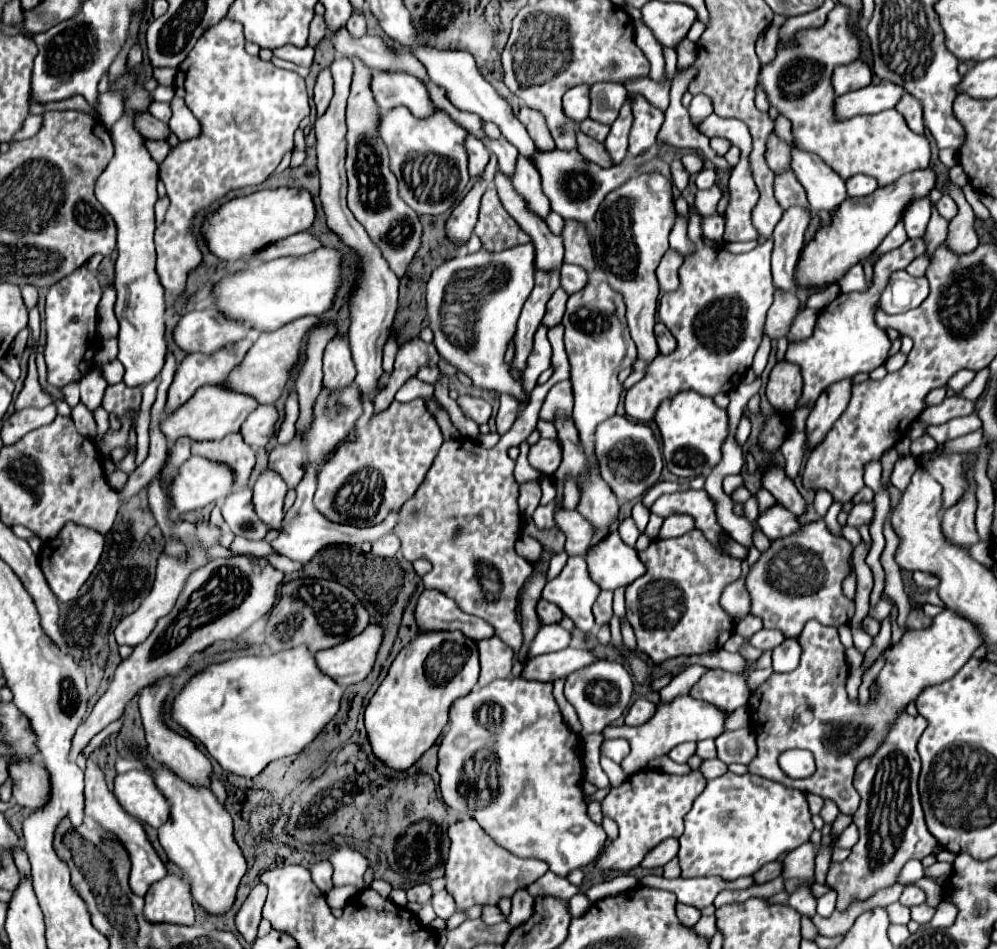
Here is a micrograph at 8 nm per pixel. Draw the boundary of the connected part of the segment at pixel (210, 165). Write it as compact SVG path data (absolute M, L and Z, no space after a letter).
M223 19L219 21L217 25L213 25L211 29L207 29L201 39L197 41L197 45L193 47L193 51L187 55L187 59L177 67L177 75L175 75L175 95L179 95L187 107L191 109L191 113L199 119L201 127L203 127L203 133L199 139L191 139L191 141L185 141L181 143L177 149L171 149L171 153L167 155L167 159L159 165L159 179L165 183L165 191L167 191L167 197L169 197L169 209L165 213L165 221L161 225L157 225L155 229L155 247L157 247L157 273L161 277L161 285L165 287L171 301L177 301L185 289L185 281L187 281L187 275L191 269L195 269L199 263L201 263L201 249L199 249L199 243L197 239L191 235L191 219L195 217L195 213L199 211L205 211L213 201L217 201L219 197L223 197L227 191L231 189L239 189L239 187L249 187L249 185L259 185L263 183L275 169L277 165L281 163L281 157L293 149L293 133L295 129L299 127L299 123L309 115L309 97L307 97L307 91L305 91L305 81L293 73L293 71L285 71L285 69L279 69L275 67L271 61L261 61L259 57L251 57L247 51L245 51L245 39L243 39L243 29L239 23L231 21L231 19Z

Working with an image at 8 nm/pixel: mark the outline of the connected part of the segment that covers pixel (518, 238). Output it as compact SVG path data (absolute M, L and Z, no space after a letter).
M489 187L481 199L479 221L475 235L481 239L485 251L505 251L507 247L529 243L531 237L511 219L511 215L499 203L495 187Z

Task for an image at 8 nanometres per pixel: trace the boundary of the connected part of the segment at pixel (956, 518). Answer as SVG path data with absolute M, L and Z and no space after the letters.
M973 465L967 469L967 479L969 479L969 489L963 495L963 499L953 505L951 509L944 512L941 520L942 532L946 540L954 545L971 549L971 545L979 543L981 537L977 535L977 529L973 525L975 519L975 509L977 509L977 499L975 499L975 481L973 481Z

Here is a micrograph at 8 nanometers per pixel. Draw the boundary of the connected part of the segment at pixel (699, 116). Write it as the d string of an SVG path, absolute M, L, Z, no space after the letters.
M695 95L689 105L689 115L693 123L703 121L707 115L713 113L713 103L707 99L707 95Z

